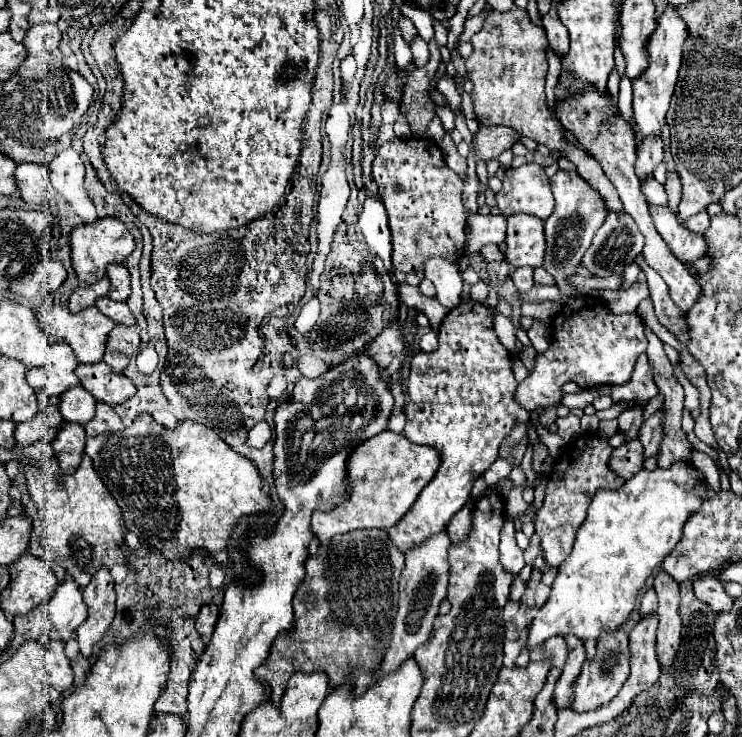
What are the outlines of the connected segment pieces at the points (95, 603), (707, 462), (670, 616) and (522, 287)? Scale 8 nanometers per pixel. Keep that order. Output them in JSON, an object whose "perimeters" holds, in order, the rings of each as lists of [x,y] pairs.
{"perimeters":[[[[101,568],[91,578],[91,582],[81,590],[85,596],[85,604],[89,606],[87,620],[79,626],[79,650],[81,654],[89,656],[91,648],[101,640],[109,624],[115,616],[115,590],[113,590],[113,576],[109,570]]],[[[696,448],[692,449],[691,457],[694,466],[705,474],[705,479],[708,485],[715,492],[719,492],[721,490],[720,477],[714,461],[708,455]]],[[[663,570],[655,576],[655,592],[659,596],[659,628],[657,628],[657,660],[663,668],[673,668],[677,648],[681,646],[681,614],[679,614],[679,584]]],[[[519,268],[519,270],[515,270],[513,276],[511,276],[511,280],[513,280],[513,284],[515,284],[515,288],[519,292],[531,290],[533,284],[535,284],[533,282],[533,268]]]]}

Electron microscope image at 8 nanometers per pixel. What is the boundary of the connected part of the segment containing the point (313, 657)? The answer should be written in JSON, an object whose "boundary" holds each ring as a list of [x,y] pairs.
{"boundary":[[[353,530],[341,536],[333,536],[327,546],[319,546],[317,554],[309,556],[305,562],[307,574],[301,582],[295,598],[295,622],[287,636],[277,636],[269,658],[255,670],[259,680],[269,682],[271,686],[271,702],[277,706],[287,680],[293,672],[315,672],[323,670],[329,676],[331,686],[341,686],[341,682],[351,676],[355,680],[355,694],[361,696],[373,680],[373,672],[381,666],[381,660],[389,648],[391,630],[393,630],[393,616],[397,616],[397,596],[399,596],[399,578],[403,570],[403,554],[399,548],[393,548],[387,538],[387,530]]]}

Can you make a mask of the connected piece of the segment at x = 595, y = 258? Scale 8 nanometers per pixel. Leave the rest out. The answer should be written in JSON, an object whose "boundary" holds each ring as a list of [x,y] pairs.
{"boundary":[[[609,212],[605,218],[605,224],[595,234],[591,248],[585,252],[583,266],[597,276],[603,276],[603,278],[613,276],[613,274],[621,274],[623,268],[629,266],[631,262],[635,262],[635,258],[643,252],[643,244],[645,244],[645,238],[641,236],[635,220],[629,214]]]}

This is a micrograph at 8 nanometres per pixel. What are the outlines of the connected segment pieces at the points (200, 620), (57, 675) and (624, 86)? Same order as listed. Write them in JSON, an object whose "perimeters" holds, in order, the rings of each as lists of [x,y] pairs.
{"perimeters":[[[[205,604],[201,606],[199,614],[197,614],[197,622],[195,622],[195,628],[197,632],[203,636],[203,638],[209,638],[213,628],[215,628],[215,622],[217,622],[217,616],[219,616],[219,608],[215,604]]],[[[51,640],[45,652],[45,670],[49,676],[49,684],[59,692],[67,690],[73,684],[73,670],[71,662],[63,652],[61,640]]],[[[623,74],[621,82],[619,82],[619,110],[623,114],[623,118],[631,124],[629,116],[631,116],[631,80]]]]}

